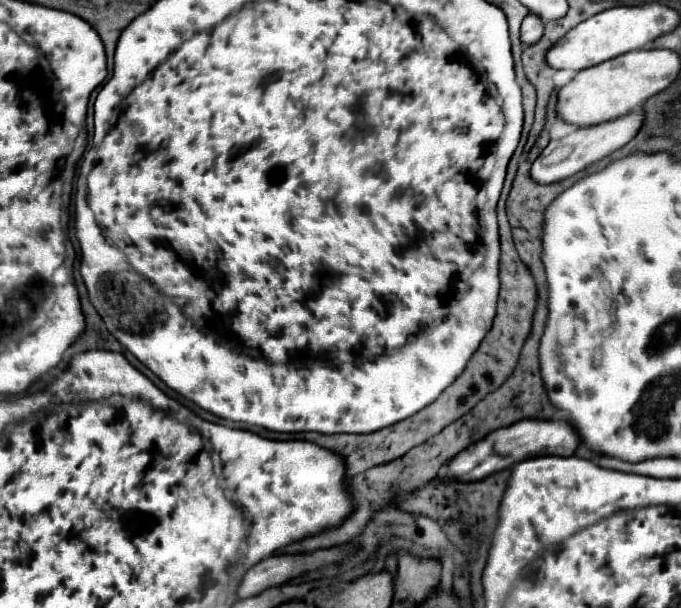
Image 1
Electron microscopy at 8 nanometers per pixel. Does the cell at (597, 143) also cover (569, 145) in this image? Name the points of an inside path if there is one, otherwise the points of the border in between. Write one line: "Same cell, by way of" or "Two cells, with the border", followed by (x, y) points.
Same cell, by way of (584, 139)

